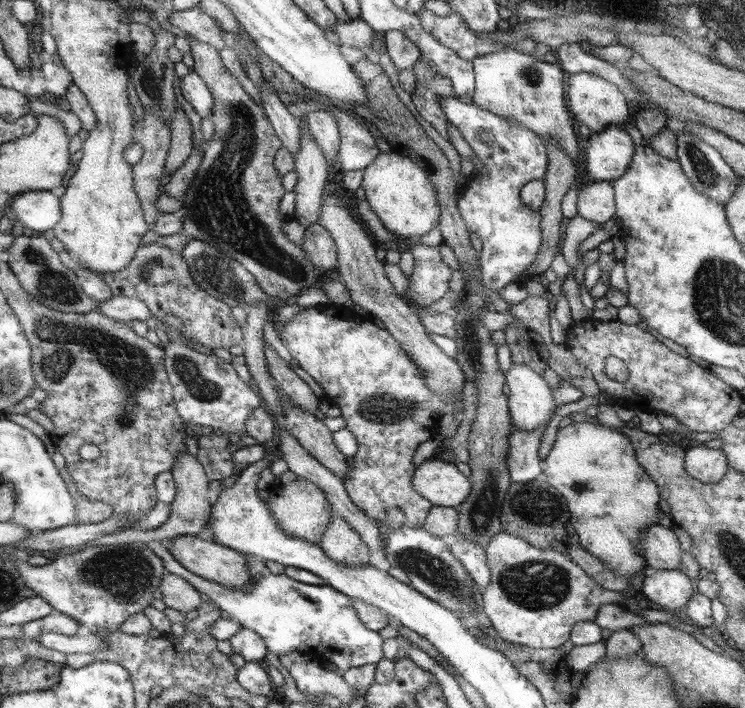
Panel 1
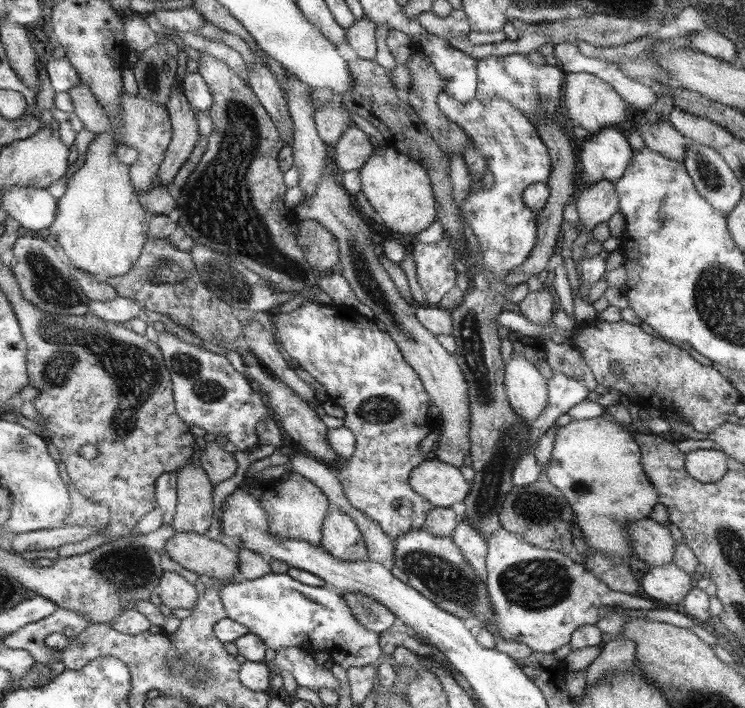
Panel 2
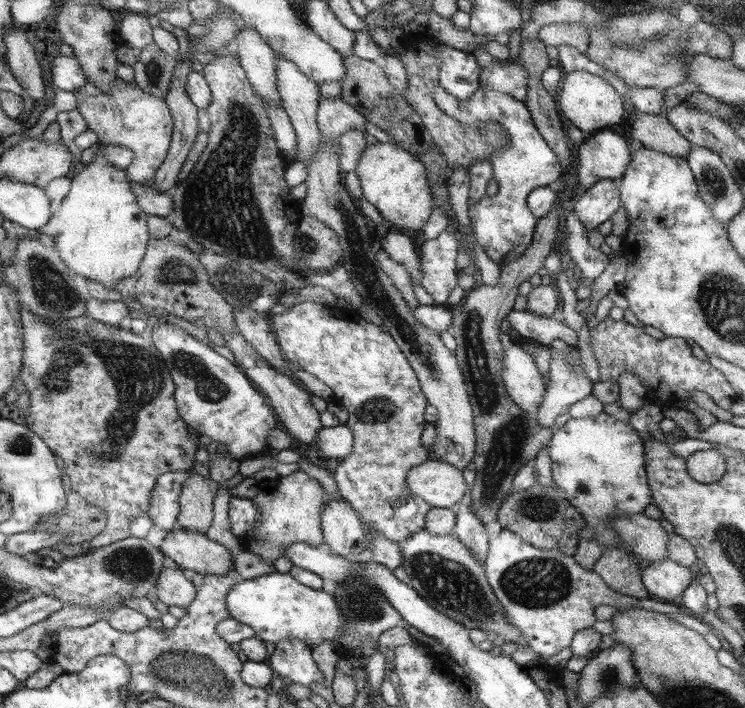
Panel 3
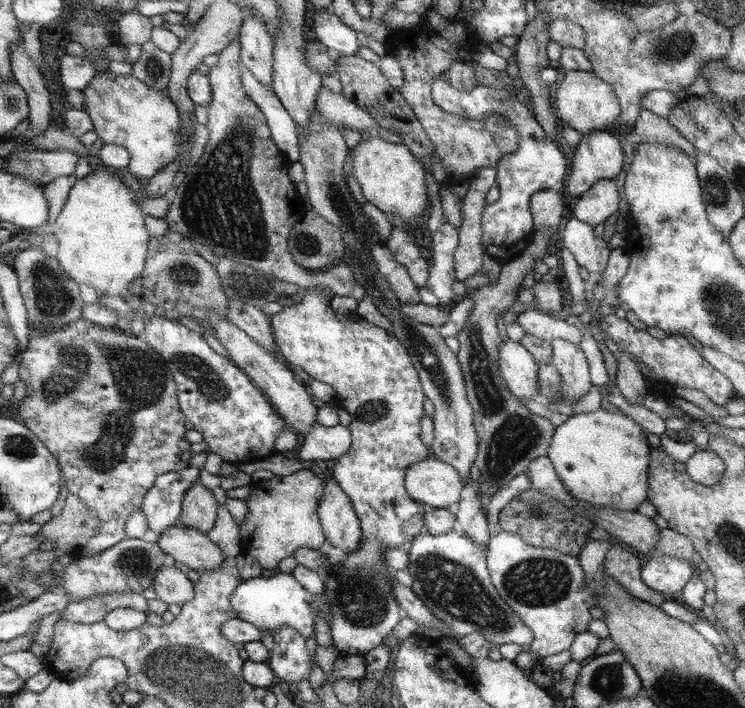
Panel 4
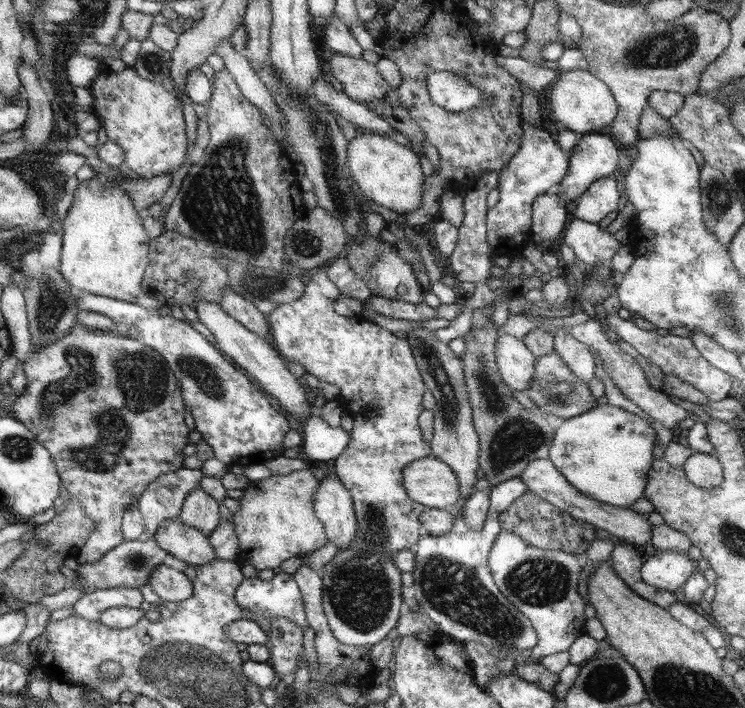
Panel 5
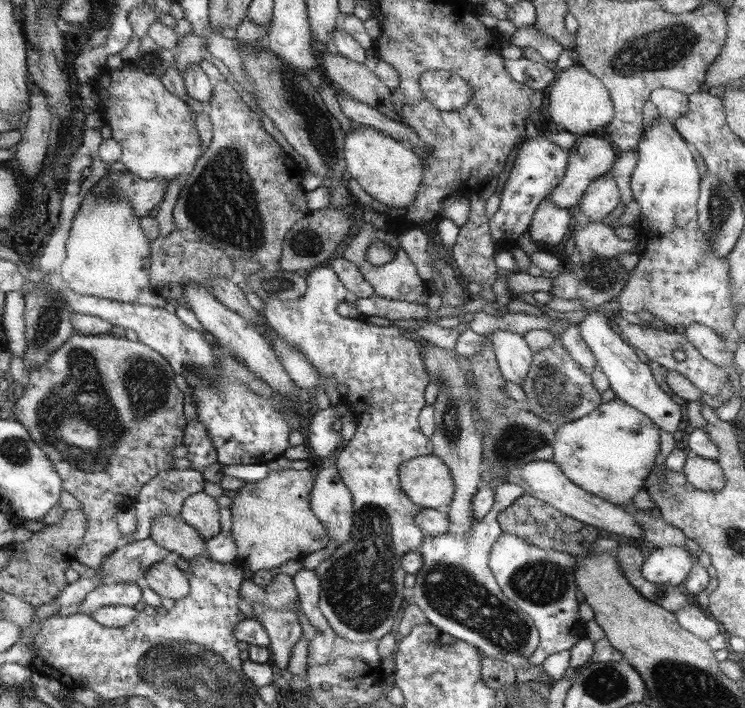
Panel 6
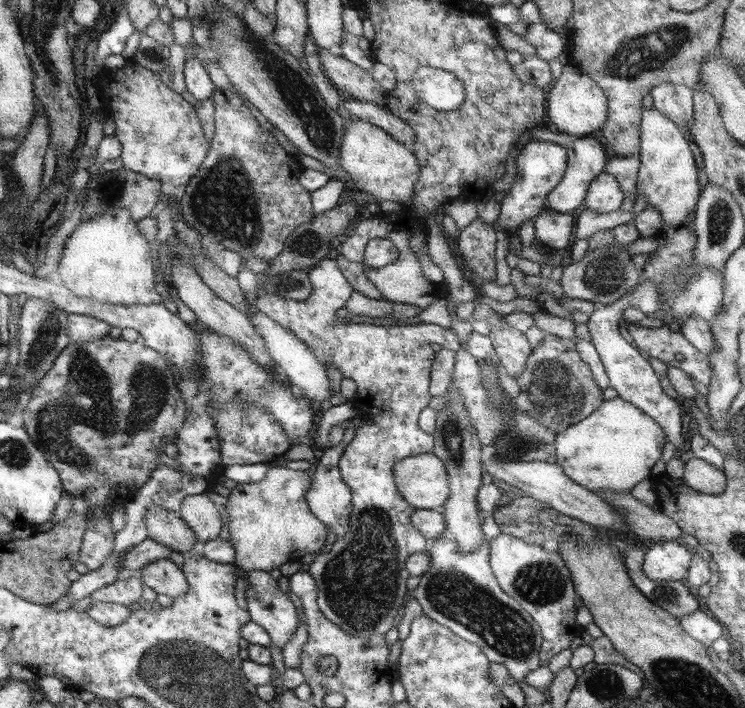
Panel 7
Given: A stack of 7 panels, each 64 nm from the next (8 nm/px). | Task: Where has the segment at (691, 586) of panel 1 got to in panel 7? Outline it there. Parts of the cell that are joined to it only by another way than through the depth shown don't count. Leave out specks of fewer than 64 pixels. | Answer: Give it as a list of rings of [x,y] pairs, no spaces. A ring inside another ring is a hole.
[[[657,542],[645,550],[643,572],[647,578],[657,582],[687,578],[687,568],[691,562],[691,550],[679,542]]]

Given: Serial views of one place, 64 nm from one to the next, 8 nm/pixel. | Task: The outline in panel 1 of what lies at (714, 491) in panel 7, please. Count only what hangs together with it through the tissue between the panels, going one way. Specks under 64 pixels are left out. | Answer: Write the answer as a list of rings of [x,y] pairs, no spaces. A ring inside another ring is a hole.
[[[693,444],[685,452],[685,472],[693,480],[701,484],[717,484],[727,472],[727,460],[721,450],[703,448],[701,444]]]

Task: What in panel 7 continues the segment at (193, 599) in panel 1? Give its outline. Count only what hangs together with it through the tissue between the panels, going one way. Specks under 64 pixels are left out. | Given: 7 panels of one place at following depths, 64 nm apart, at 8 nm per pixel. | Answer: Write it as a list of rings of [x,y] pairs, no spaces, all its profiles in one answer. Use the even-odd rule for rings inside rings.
[[[159,560],[159,562],[151,562],[147,566],[141,566],[139,576],[141,576],[139,580],[145,586],[155,590],[155,594],[167,594],[167,596],[175,598],[175,596],[187,594],[187,590],[189,590],[183,570],[179,570],[171,560]]]

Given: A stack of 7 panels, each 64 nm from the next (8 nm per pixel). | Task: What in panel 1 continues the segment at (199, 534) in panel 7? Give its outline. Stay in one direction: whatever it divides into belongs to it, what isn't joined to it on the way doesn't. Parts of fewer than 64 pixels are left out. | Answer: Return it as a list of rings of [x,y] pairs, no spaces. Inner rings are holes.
[[[183,454],[183,458],[179,458],[179,462],[175,462],[175,468],[171,470],[171,478],[173,478],[173,484],[175,484],[175,500],[171,502],[169,510],[169,518],[165,524],[161,524],[159,528],[155,530],[141,530],[137,524],[133,524],[131,528],[127,530],[121,530],[121,532],[113,532],[113,534],[105,534],[101,538],[95,538],[87,544],[81,544],[81,546],[75,546],[75,548],[59,548],[55,550],[55,558],[59,556],[65,556],[65,554],[77,554],[85,548],[91,548],[91,546],[111,546],[111,544],[133,544],[133,542],[143,542],[143,544],[149,544],[149,542],[155,542],[155,540],[173,540],[175,536],[197,536],[199,532],[203,532],[207,526],[209,526],[209,518],[211,518],[211,506],[213,502],[209,500],[209,480],[205,476],[205,470],[199,466],[199,462],[189,456],[189,454]]]

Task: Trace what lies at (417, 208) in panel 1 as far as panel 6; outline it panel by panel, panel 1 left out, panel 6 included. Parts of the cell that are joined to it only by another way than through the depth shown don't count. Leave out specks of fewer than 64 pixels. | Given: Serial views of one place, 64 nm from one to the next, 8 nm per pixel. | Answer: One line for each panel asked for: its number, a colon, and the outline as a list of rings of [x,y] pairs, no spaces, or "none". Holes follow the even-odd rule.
2: [[[379,142],[373,146],[369,160],[365,160],[365,164],[359,168],[359,178],[361,178],[361,192],[369,200],[385,232],[415,234],[433,222],[437,208],[433,208],[435,196],[431,196],[429,188],[431,178],[425,172],[425,168],[421,168],[421,164],[409,158],[407,154],[391,148],[385,142],[383,144]]]
3: [[[369,140],[367,148],[359,152],[355,174],[359,178],[363,198],[377,208],[389,228],[397,228],[403,232],[419,230],[423,228],[425,220],[429,220],[431,200],[425,170],[421,168],[421,164],[421,160],[417,160],[411,152],[403,150],[399,144]]]
4: [[[363,134],[351,150],[351,176],[357,180],[361,194],[381,214],[393,214],[409,222],[419,218],[425,210],[425,180],[423,162],[403,144],[391,144],[381,140],[377,134]]]
5: [[[359,130],[355,138],[347,140],[347,162],[351,168],[351,176],[361,188],[361,192],[375,204],[401,216],[419,210],[423,196],[421,192],[423,174],[415,154],[417,152],[393,142],[393,138],[389,136],[379,136],[363,130]]]
6: [[[353,124],[353,128],[347,132],[347,138],[343,138],[343,158],[347,160],[349,176],[357,180],[359,186],[371,198],[391,208],[403,208],[403,210],[415,202],[419,184],[423,180],[421,162],[407,144],[401,144],[399,140],[383,134],[381,130],[375,130],[373,126]]]

